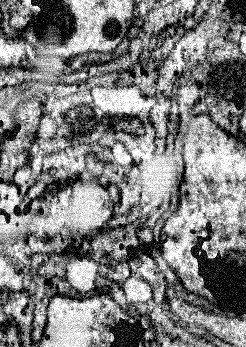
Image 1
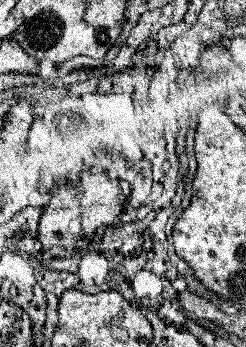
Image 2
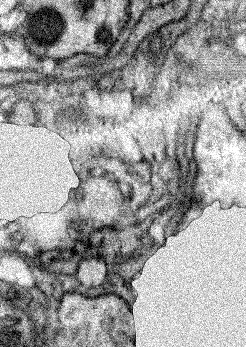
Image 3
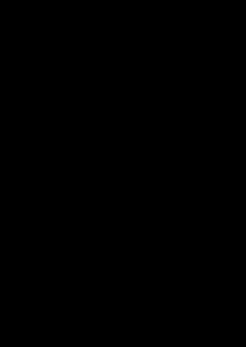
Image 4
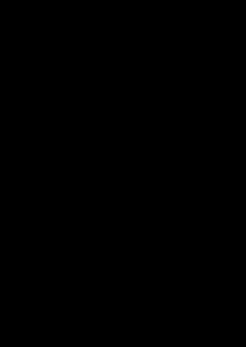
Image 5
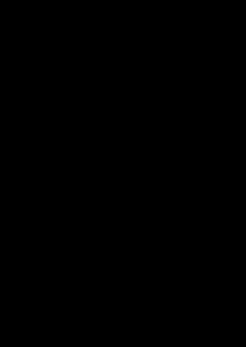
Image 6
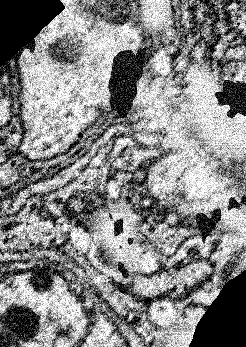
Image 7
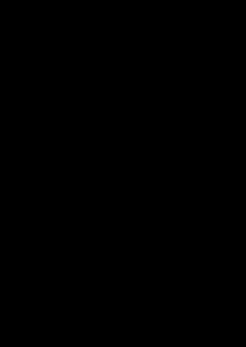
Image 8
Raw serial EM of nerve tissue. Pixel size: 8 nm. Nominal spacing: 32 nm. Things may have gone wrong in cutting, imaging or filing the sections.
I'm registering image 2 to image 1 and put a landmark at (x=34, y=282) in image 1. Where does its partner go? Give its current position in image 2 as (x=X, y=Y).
(x=44, y=277)

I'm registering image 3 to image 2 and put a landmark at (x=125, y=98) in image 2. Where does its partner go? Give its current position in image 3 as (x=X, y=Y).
(x=126, y=94)

